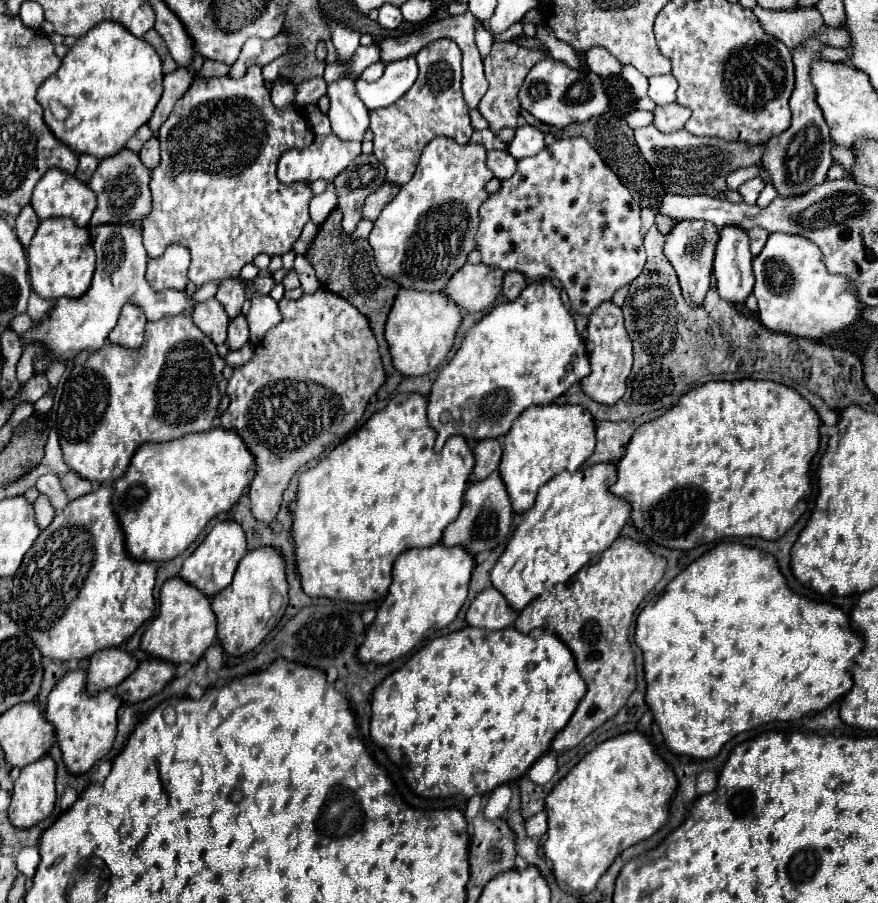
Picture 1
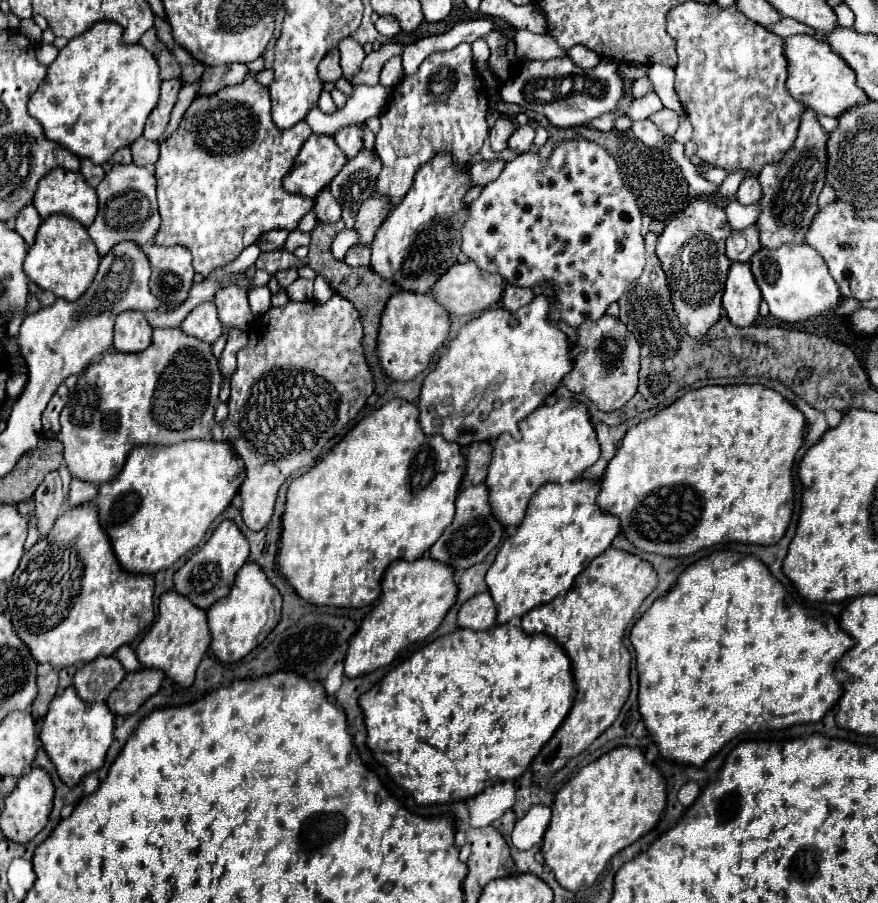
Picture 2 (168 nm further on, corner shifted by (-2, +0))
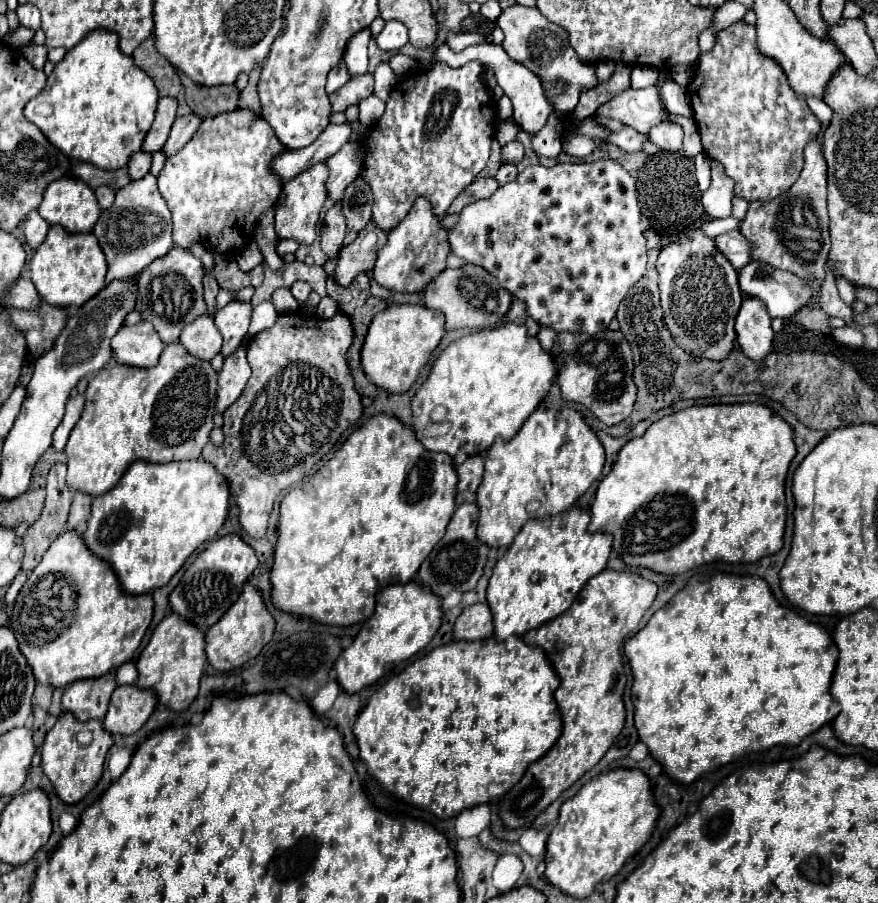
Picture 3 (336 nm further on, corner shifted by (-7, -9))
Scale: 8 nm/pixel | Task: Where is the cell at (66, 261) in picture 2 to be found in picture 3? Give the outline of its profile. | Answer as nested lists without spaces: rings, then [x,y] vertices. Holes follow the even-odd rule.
[[[52,225],[44,243],[30,259],[30,275],[48,305],[80,307],[106,285],[106,259],[94,233],[66,233],[64,227]]]

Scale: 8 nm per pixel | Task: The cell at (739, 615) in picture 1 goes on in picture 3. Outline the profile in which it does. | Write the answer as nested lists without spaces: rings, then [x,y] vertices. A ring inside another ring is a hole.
[[[696,573],[689,579],[686,586],[672,597],[672,601],[666,607],[658,609],[650,617],[650,621],[634,637],[630,637],[624,645],[624,655],[628,657],[628,663],[630,663],[630,669],[634,675],[630,695],[632,695],[632,703],[634,703],[634,725],[638,729],[640,741],[648,747],[650,755],[664,767],[664,771],[680,783],[692,783],[702,773],[714,771],[746,753],[764,751],[764,749],[770,749],[776,745],[784,745],[784,747],[800,745],[800,741],[804,737],[808,737],[822,725],[834,721],[834,717],[838,713],[838,705],[834,703],[832,695],[828,693],[832,673],[836,667],[836,657],[838,657],[838,649],[830,639],[832,639],[830,633],[824,631],[820,625],[808,623],[804,617],[778,605],[768,583],[762,577],[728,575],[728,573]]]

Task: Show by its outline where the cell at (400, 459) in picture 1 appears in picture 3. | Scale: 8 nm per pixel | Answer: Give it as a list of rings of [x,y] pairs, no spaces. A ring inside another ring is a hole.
[[[374,415],[370,417],[360,429],[356,429],[340,447],[340,451],[326,461],[314,475],[310,481],[306,481],[302,487],[292,489],[290,493],[284,495],[282,503],[280,503],[280,521],[278,521],[278,543],[274,549],[274,565],[270,571],[270,585],[272,585],[272,603],[282,609],[284,613],[292,613],[292,615],[302,615],[302,617],[310,617],[318,623],[324,625],[340,625],[340,627],[348,627],[360,621],[366,621],[372,613],[374,613],[374,595],[378,589],[382,589],[384,585],[390,583],[408,583],[412,581],[412,577],[416,575],[416,569],[422,565],[424,557],[428,557],[428,553],[432,551],[432,547],[444,537],[446,533],[446,525],[452,519],[452,513],[456,509],[454,503],[454,495],[456,495],[456,471],[454,471],[454,463],[448,455],[444,453],[432,453],[428,449],[424,449],[416,439],[414,439],[414,431],[404,427],[396,417],[392,415]]]

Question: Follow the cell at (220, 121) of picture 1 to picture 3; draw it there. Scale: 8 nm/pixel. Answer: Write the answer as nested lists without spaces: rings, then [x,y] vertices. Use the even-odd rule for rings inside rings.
[[[230,111],[218,117],[204,119],[194,137],[176,155],[166,159],[158,175],[160,193],[172,211],[174,245],[188,249],[192,241],[204,243],[208,237],[208,247],[212,251],[230,253],[252,241],[258,217],[274,207],[280,195],[280,179],[276,179],[270,171],[270,161],[284,151],[286,147],[280,145],[280,141],[274,137],[272,127],[262,117],[256,117],[250,111]],[[242,217],[246,219],[244,225],[240,225]]]

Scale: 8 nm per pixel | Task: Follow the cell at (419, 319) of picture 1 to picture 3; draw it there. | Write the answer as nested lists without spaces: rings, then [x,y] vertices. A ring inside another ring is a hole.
[[[388,305],[380,315],[372,319],[372,325],[368,329],[368,335],[362,345],[362,369],[366,377],[378,385],[380,389],[386,389],[390,393],[404,393],[412,387],[416,381],[420,369],[428,363],[430,353],[436,349],[440,339],[444,337],[444,313],[436,313],[434,309],[428,309],[424,305]]]

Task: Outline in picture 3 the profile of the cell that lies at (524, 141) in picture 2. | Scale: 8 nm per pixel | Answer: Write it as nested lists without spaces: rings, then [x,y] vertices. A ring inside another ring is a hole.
[[[510,141],[502,147],[502,163],[512,163],[518,165],[524,157],[524,147],[518,141]]]

